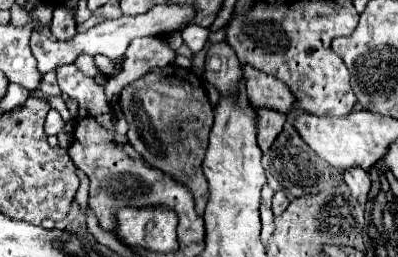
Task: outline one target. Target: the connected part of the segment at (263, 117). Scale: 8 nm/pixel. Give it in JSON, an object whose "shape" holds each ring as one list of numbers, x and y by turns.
{"shape":[[255,109,255,113,259,115,259,123,257,123,257,143,261,145,261,151,269,149,269,145,273,145,277,133,281,133,283,123,287,119,285,113,275,111,275,109]]}

